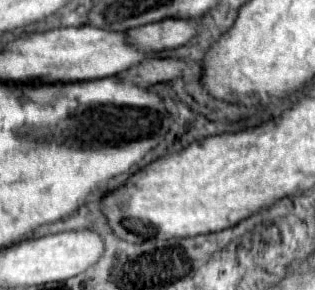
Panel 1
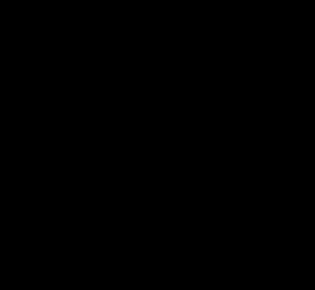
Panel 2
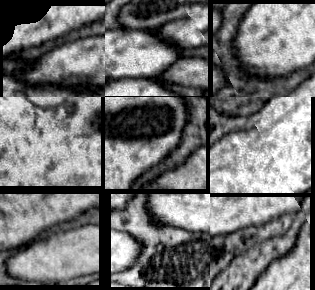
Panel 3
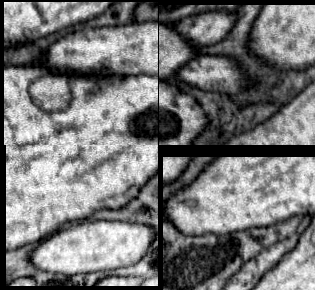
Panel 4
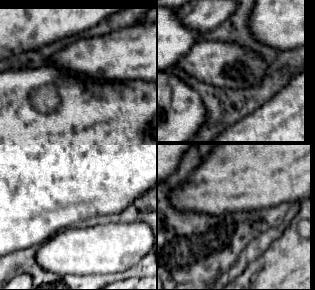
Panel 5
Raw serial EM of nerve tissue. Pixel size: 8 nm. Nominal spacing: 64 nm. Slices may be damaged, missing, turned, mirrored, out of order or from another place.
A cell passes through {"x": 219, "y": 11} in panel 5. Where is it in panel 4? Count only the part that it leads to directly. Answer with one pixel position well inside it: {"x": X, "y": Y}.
{"x": 212, "y": 27}

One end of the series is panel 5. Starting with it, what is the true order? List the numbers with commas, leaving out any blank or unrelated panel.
5, 4, 3, 1

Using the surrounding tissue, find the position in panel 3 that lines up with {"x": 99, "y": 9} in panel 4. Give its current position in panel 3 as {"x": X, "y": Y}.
{"x": 102, "y": 18}

